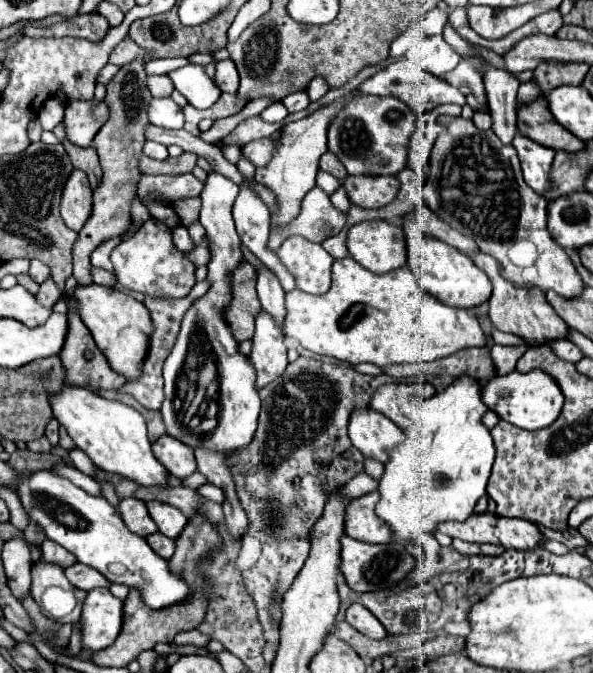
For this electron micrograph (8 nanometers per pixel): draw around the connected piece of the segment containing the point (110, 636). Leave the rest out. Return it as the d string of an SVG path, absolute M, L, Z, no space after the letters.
M93 589L87 593L81 613L81 649L97 653L117 639L121 629L123 601L113 597L109 589Z

